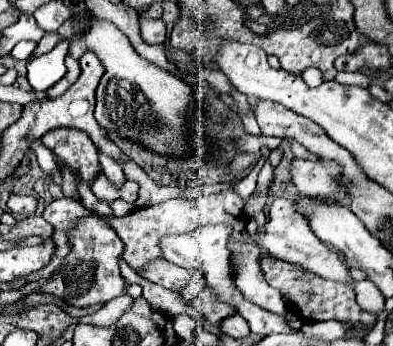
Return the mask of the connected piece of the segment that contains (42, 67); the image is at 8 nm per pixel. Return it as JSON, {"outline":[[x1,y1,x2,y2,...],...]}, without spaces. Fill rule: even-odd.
{"outline":[[61,40,53,51,27,61,27,79,35,91,47,91,65,75,63,59,68,54,69,40]]}

